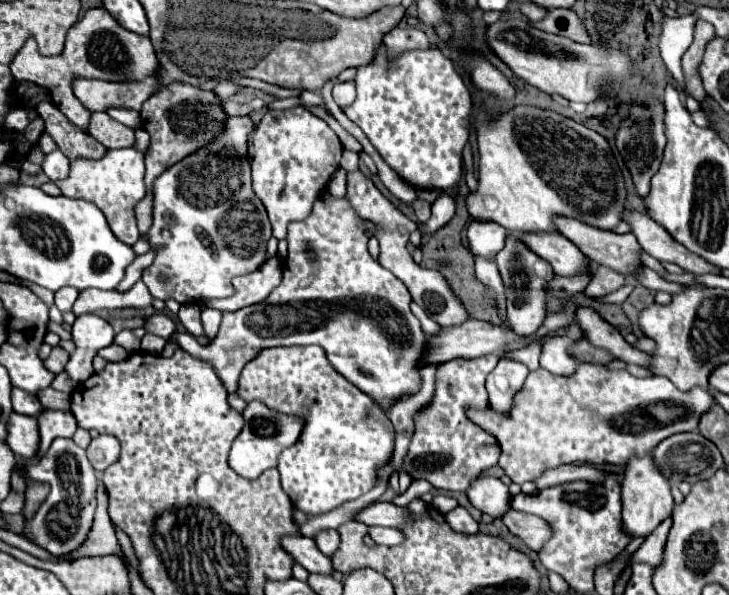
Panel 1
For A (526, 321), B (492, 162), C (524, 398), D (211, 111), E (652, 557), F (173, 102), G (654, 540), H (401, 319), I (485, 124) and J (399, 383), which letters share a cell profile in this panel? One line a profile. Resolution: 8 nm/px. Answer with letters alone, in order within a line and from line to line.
A
B I
C
D F
E G
H J

